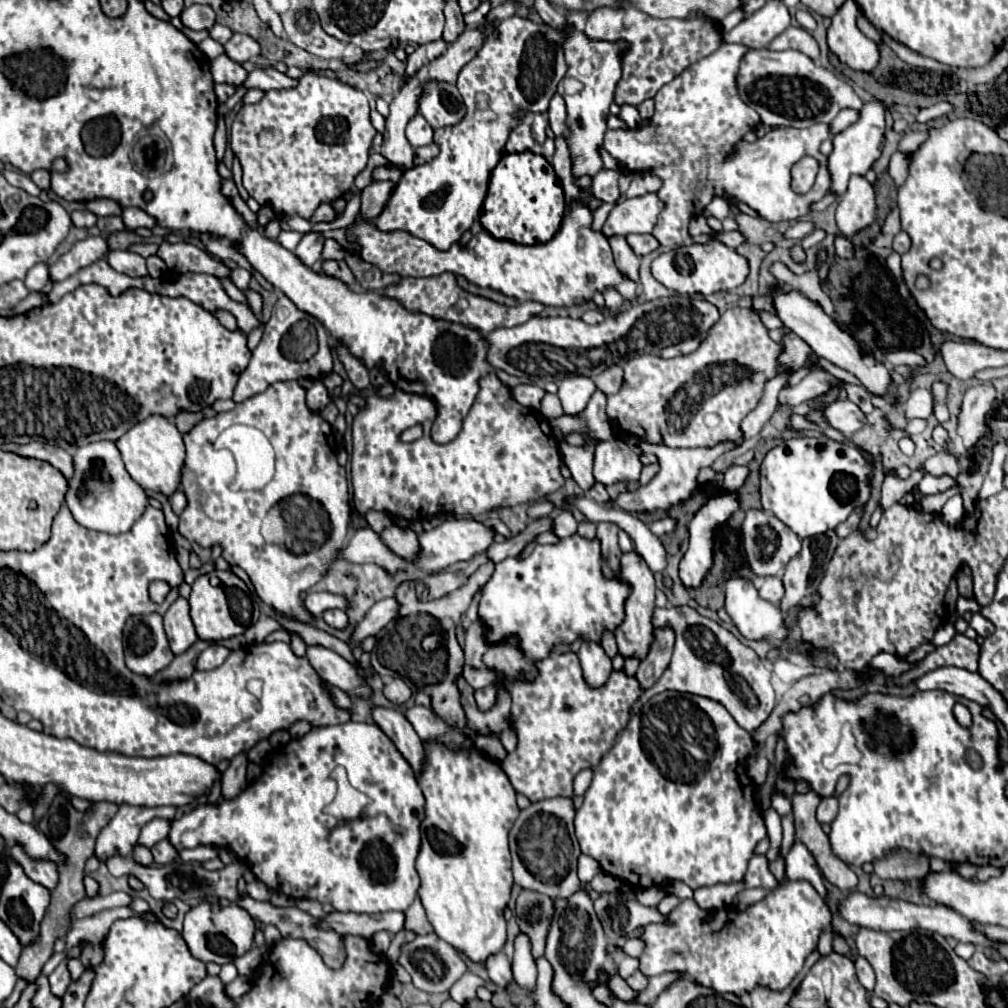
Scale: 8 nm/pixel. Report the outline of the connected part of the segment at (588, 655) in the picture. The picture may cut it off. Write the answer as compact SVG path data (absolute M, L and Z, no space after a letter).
M586 642L582 644L578 658L582 664L586 684L590 688L600 688L612 672L612 660L604 654L604 648L596 642Z

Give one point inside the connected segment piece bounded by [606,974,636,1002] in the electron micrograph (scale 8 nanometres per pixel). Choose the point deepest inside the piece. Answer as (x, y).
(618, 987)

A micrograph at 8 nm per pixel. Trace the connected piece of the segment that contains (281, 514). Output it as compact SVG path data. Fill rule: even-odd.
M296 380L276 382L262 394L236 404L230 412L216 414L214 418L204 418L202 422L198 422L198 426L194 426L194 430L184 434L186 460L182 468L182 488L188 496L188 506L184 514L180 516L178 532L186 540L196 540L200 546L222 544L222 558L232 566L240 566L250 576L256 588L256 594L268 606L272 606L274 610L302 624L314 626L316 616L306 610L300 594L302 590L308 590L324 576L324 572L328 570L328 560L336 558L336 552L342 548L348 534L350 496L348 496L346 472L344 468L338 466L336 456L330 448L332 428L326 420L320 418L320 414L314 414L308 410L304 396L306 396L306 390L298 386ZM232 424L246 424L246 426L254 426L262 430L276 452L276 474L260 490L250 490L250 492L230 490L230 482L226 480L226 466L234 466L234 464L228 464L228 450L214 450L214 442L218 434Z

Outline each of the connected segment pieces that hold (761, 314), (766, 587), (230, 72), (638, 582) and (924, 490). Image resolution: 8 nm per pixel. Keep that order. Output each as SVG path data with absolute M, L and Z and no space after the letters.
M758 310L756 312L758 318L762 320L762 324L770 330L770 328L782 328L782 320L776 316L776 314L770 314L770 312L764 312L764 310Z
M780 574L774 576L774 578L766 578L764 584L760 586L760 596L762 596L764 600L774 602L774 604L780 602L782 594L784 594L784 586L782 586L782 576L780 576Z
M222 54L222 56L218 56L218 58L214 58L212 60L212 64L210 64L210 70L212 70L212 78L214 78L214 82L226 82L226 84L240 84L240 82L244 82L244 78L246 78L246 70L238 64L238 62L234 62L234 60L230 60L226 54Z
M628 552L622 556L622 578L632 586L632 594L626 600L626 618L624 622L616 628L614 636L620 648L620 654L624 658L646 658L650 644L654 642L654 626L652 626L652 614L654 614L654 594L656 594L656 586L654 586L654 574L650 572L650 568L646 566L646 562L642 562L642 558L638 558L636 552Z
M926 474L918 486L920 494L938 494L938 492L944 492L948 488L954 488L958 486L958 482L952 478L952 476L932 476L932 474Z

